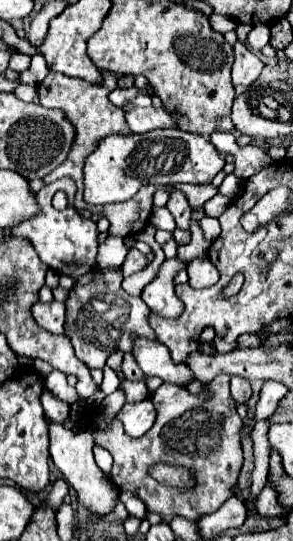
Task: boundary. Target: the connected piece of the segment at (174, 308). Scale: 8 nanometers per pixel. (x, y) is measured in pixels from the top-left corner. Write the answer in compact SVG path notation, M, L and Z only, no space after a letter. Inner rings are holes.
M166 259L162 263L162 269L158 269L156 279L144 287L142 299L146 301L150 311L160 313L164 317L178 317L182 313L184 305L174 293L174 277L180 269L186 269L182 261Z

